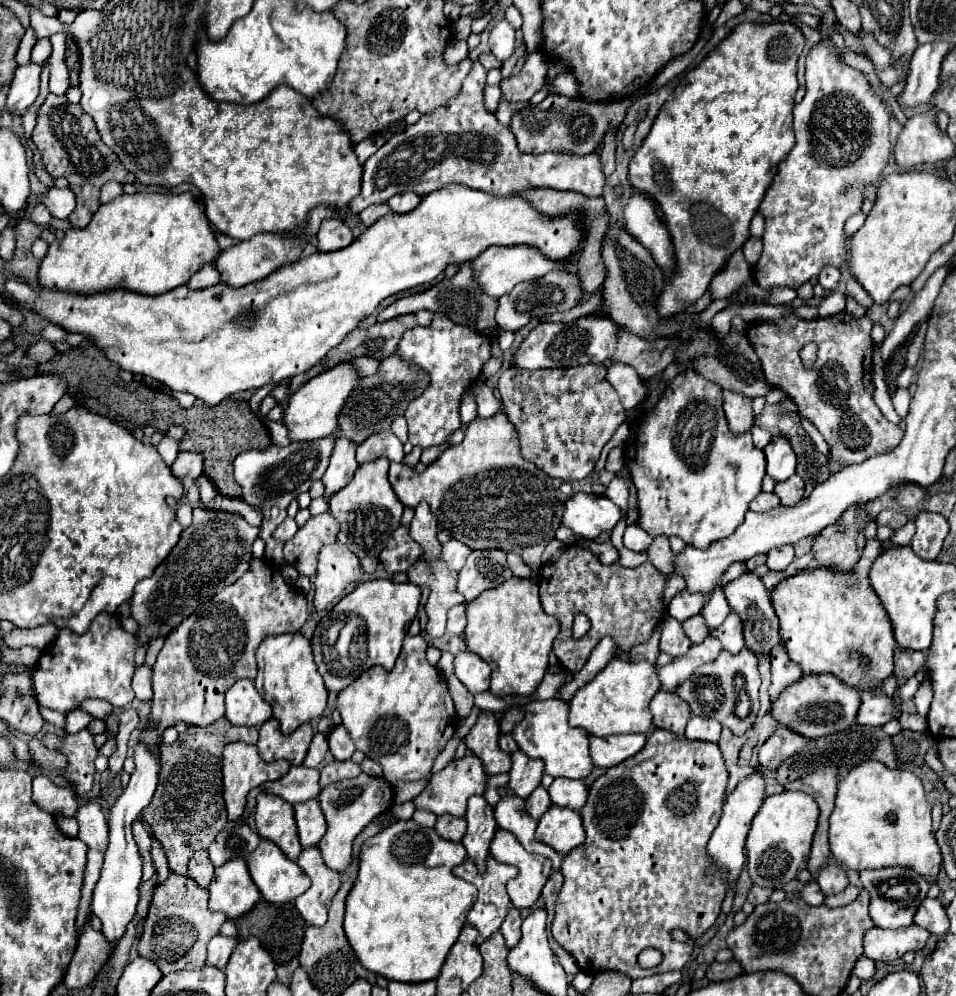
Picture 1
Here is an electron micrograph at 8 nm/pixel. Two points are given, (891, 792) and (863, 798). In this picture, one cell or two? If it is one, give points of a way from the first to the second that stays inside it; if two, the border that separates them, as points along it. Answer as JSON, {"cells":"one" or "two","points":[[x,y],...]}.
{"cells":"one","points":[[876,789]]}

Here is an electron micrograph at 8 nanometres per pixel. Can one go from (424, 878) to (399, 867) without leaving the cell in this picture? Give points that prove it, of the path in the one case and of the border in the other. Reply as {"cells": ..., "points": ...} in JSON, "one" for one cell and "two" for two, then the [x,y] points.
{"cells":"one","points":[[412,870]]}

